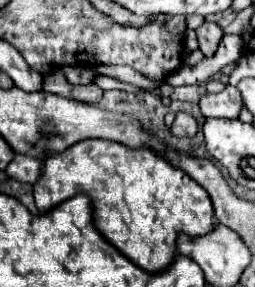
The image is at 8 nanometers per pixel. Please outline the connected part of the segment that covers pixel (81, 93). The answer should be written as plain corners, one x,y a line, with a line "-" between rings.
94,83
90,85
74,85
74,95
78,93
78,101
82,103
98,103
102,99
102,89

